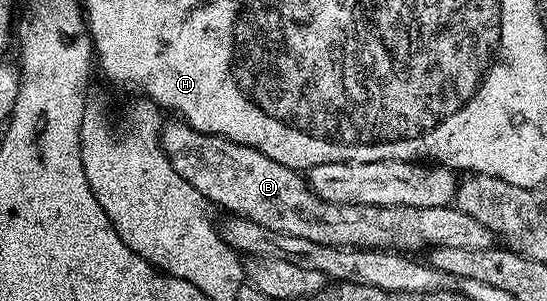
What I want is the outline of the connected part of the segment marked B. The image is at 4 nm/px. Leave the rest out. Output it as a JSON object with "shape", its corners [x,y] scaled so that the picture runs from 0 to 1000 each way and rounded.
{"shape":[[[333,402],[313,405],[320,409],[296,412],[294,472],[316,561],[324,561],[380,678],[395,674],[415,708],[470,734],[470,748],[484,748],[494,767],[558,787],[558,801],[580,801],[603,821],[713,827],[731,841],[766,841],[759,834],[771,821],[896,834],[907,817],[905,771],[857,721],[857,708],[843,708],[835,684],[609,681],[581,661],[548,571],[484,522],[484,508],[422,462],[406,462],[402,449],[377,449]]]}

